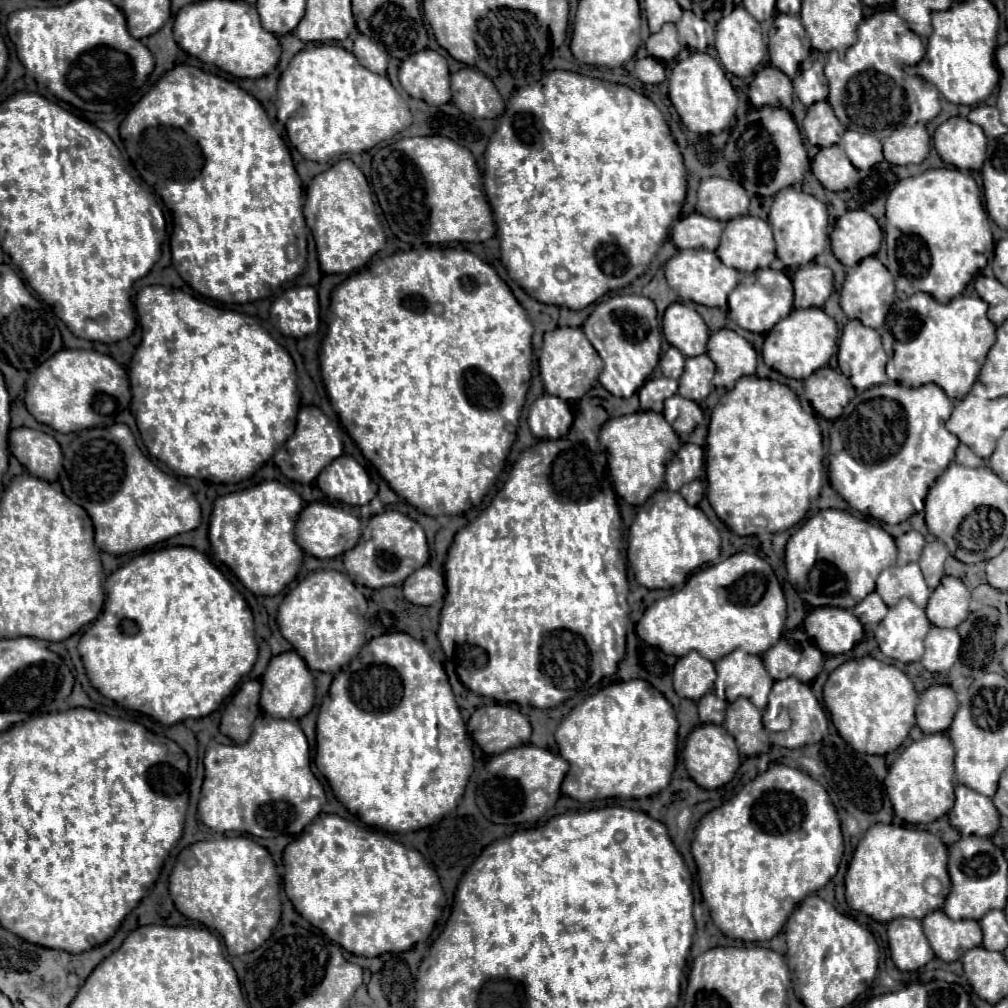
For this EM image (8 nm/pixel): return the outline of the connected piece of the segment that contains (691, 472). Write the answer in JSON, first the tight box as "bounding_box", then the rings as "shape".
{"bounding_box":[666,443,704,491],"shape":[[[692,443],[682,445],[666,469],[668,491],[678,491],[682,485],[694,481],[700,475],[702,467],[704,467],[704,449]]]}

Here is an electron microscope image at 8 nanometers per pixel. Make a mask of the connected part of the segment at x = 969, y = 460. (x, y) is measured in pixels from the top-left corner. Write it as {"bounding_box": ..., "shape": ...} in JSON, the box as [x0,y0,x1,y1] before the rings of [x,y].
{"bounding_box":[956,445,984,467],"shape":[[[960,445],[956,449],[956,461],[960,465],[964,465],[964,467],[980,467],[980,465],[984,465],[984,461],[980,457],[976,457],[966,445]]]}

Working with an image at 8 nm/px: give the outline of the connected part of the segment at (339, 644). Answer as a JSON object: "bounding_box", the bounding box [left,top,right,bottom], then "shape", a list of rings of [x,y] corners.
{"bounding_box":[278,569,366,673],"shape":[[[320,569],[302,579],[284,597],[278,609],[278,627],[284,639],[294,645],[312,671],[332,673],[334,669],[354,659],[366,643],[364,611],[364,599],[348,575]]]}

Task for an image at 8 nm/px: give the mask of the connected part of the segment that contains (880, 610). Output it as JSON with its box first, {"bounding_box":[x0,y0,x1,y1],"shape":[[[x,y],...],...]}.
{"bounding_box":[852,593,888,625],"shape":[[[870,593],[852,609],[852,613],[858,615],[858,619],[862,619],[864,625],[878,625],[886,617],[886,611],[888,607],[884,605],[878,593]]]}

